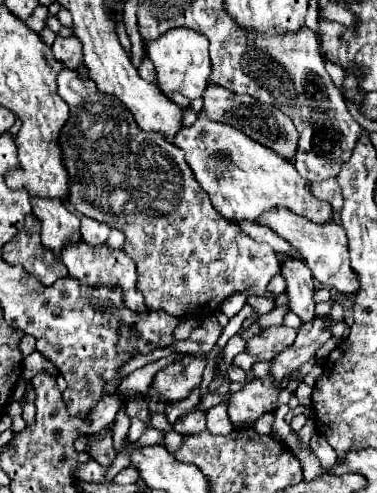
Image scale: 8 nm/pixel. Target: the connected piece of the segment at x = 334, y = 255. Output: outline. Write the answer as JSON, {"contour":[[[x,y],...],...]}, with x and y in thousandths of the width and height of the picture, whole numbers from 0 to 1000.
{"contour":[[[719,426],[708,434],[698,434],[687,446],[687,454],[714,458],[719,467],[729,467],[740,479],[751,479],[756,487],[767,487],[793,515],[804,519],[804,531],[825,544],[830,560],[857,576],[857,580],[878,580],[878,588],[931,600],[947,596],[952,588],[952,564],[942,556],[942,548],[926,535],[926,499],[920,499],[920,475],[915,467],[889,454],[836,454],[804,438],[777,434],[772,426]]]}

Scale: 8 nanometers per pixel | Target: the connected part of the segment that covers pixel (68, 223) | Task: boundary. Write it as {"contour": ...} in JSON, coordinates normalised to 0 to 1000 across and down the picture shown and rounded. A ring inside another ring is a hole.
{"contour":[[[82,402],[88,434],[109,450],[109,491],[114,499],[162,511],[167,495],[215,487],[210,438],[178,422],[172,406],[156,402]]]}

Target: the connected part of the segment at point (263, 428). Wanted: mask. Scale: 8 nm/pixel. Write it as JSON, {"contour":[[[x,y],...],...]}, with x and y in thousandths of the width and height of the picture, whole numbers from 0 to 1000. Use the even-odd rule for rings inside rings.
{"contour":[[[724,836],[698,840],[698,848],[687,848],[687,856],[676,860],[676,872],[687,872],[687,880],[719,880],[724,852],[729,852],[729,840]]]}

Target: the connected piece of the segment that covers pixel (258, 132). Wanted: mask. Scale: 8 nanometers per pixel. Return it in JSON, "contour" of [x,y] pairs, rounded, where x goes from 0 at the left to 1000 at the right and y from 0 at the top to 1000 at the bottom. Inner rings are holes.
{"contour":[[[554,170],[538,187],[538,223],[533,223],[533,231],[544,231],[565,247],[592,247],[602,256],[618,256],[618,260],[650,268],[660,280],[671,280],[676,288],[729,304],[740,316],[751,316],[761,325],[777,325],[777,316],[782,316],[788,280],[793,280],[793,272],[782,264],[782,252],[740,219],[698,211],[671,195],[618,191],[607,183],[592,183],[592,174]]]}

